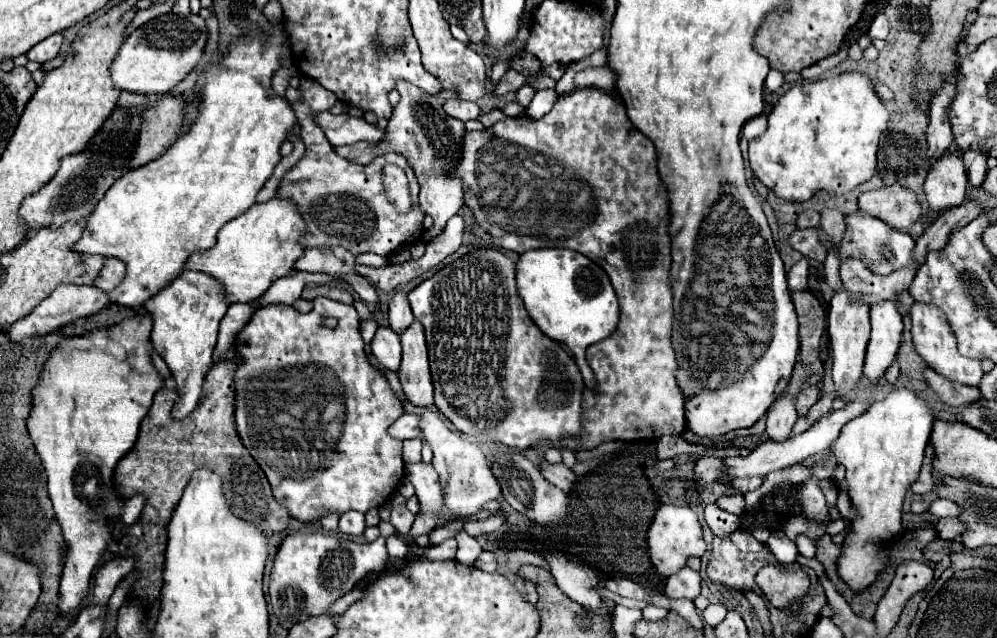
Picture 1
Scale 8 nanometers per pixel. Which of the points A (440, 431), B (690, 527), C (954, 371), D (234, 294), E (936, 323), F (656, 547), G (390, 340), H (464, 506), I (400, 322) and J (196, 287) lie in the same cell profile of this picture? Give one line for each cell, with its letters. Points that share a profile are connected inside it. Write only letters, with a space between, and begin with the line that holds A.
A H
B F
C E
D
G
I
J

